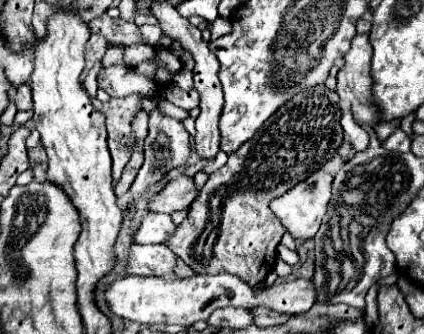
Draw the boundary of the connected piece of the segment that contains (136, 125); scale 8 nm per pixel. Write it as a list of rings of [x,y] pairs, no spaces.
[[[139,112],[139,116],[133,120],[133,132],[139,140],[145,140],[145,136],[147,136],[147,122],[149,122],[147,112]]]

